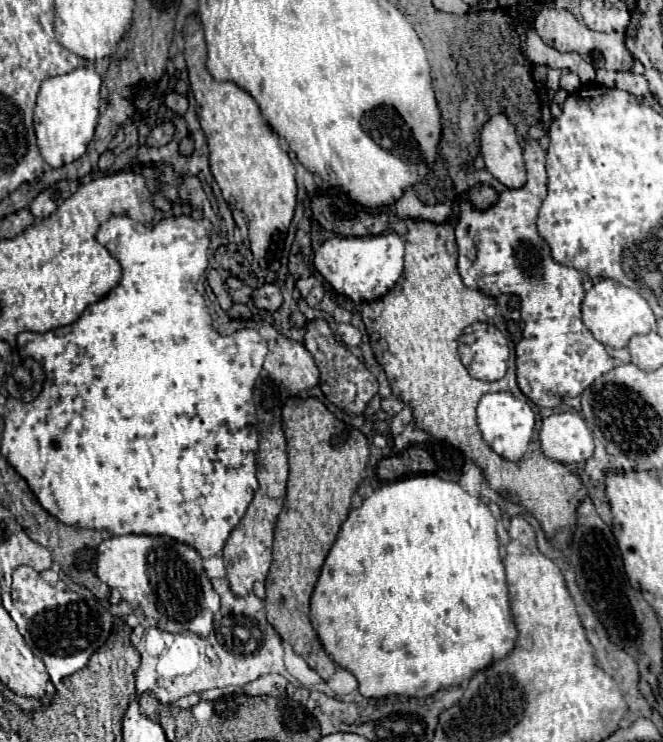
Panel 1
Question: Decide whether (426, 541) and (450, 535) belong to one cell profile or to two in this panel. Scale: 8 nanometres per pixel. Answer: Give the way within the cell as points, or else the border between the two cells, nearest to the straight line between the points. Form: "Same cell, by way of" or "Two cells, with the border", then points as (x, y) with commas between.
Same cell, by way of (438, 534)

